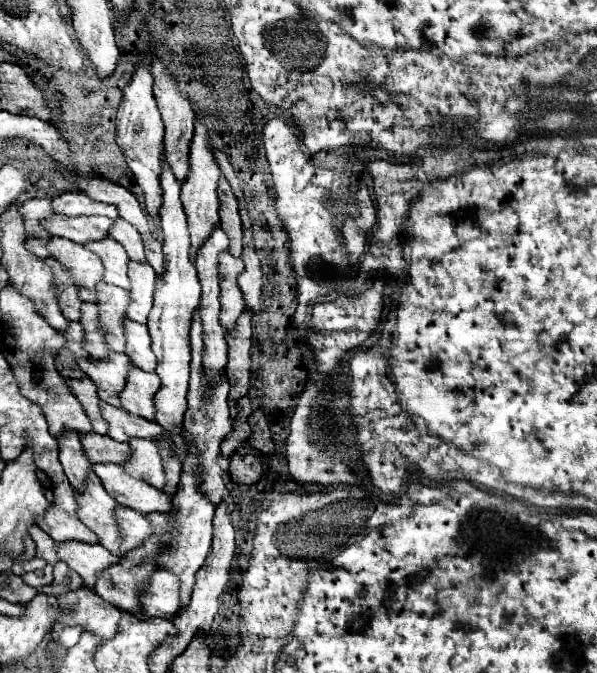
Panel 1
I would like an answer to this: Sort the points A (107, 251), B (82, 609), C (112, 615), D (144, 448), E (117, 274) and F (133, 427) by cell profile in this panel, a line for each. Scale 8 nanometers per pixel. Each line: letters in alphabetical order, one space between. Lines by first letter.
A E
B C
D
F

